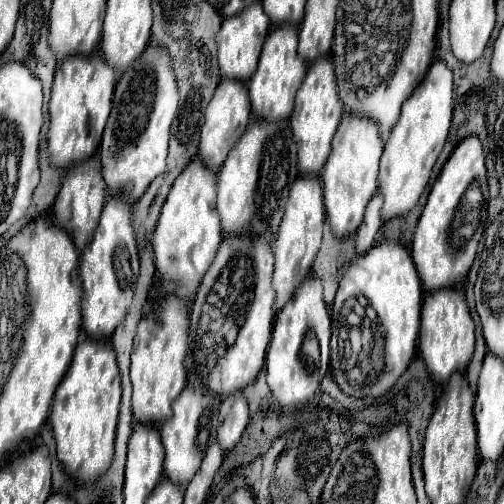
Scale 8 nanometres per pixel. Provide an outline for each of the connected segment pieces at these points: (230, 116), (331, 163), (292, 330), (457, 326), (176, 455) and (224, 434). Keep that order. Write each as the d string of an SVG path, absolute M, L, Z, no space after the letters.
M222 79L212 101L206 107L204 117L206 119L204 119L204 125L200 131L200 159L212 171L220 171L230 147L234 147L234 143L238 143L238 139L242 137L242 133L246 131L246 127L250 123L250 101L248 101L246 85L236 79Z
M356 113L342 117L338 131L334 135L332 153L322 169L322 187L324 187L324 205L330 229L336 237L348 237L356 233L362 223L366 203L376 193L378 187L378 161L382 157L382 137L378 125Z
M306 277L294 297L276 315L272 343L266 355L268 385L276 403L294 411L314 399L330 367L330 335L330 313L322 299L322 283L318 277Z
M446 289L446 291L434 291L434 295L430 293L426 295L422 305L418 349L428 367L430 377L440 385L446 385L452 373L466 371L474 355L474 321L470 317L470 309L466 305L462 289Z
M186 385L182 395L174 401L174 417L168 419L166 423L162 423L162 427L160 427L162 445L166 449L164 475L176 485L186 487L186 483L190 483L190 479L200 469L200 463L204 459L204 447L198 443L198 435L200 435L200 417L204 413L204 409L208 407L208 401L210 401L208 393L204 393L204 391L198 393L190 385Z
M234 393L226 397L218 411L218 443L224 453L228 453L242 437L246 425L248 425L248 401L242 393Z

